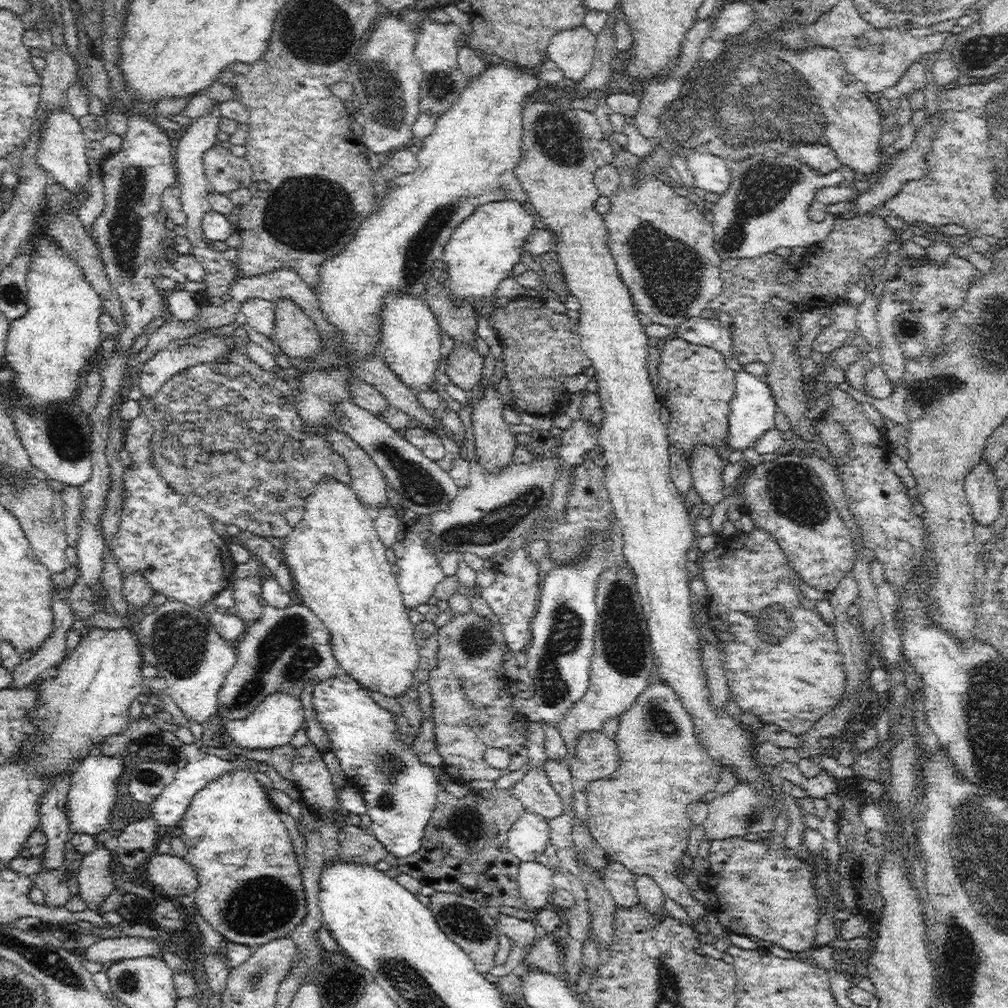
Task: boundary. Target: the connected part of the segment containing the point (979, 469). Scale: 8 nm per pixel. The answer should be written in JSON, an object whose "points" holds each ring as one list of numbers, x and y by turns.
{"points":[[983,458,969,472,964,486,972,515,978,525,992,526,998,516,1002,514,1002,494,998,490,995,469,992,469]]}

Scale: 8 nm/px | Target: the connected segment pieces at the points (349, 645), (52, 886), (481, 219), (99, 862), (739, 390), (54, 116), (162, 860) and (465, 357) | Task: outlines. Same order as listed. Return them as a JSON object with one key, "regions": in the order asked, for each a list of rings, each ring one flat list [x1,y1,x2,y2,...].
{"regions":[[[322,478,316,484,316,490,312,492,312,496,308,496,308,500,304,503,304,518,302,522,296,524,293,532,285,536,284,546,282,551,285,556,285,563,289,566,289,571,293,577,294,590,296,591,297,600,307,606,314,614,326,625,330,631,332,643,332,655,338,661,340,670,348,673,353,679,359,682,360,685,371,689,373,691,381,692,386,696,394,697,404,694,410,685,416,680,414,677,414,670,417,669,419,663,419,646,416,644,414,633,415,625,408,619,409,609,404,604,404,598,397,584,397,575,392,573,391,564,386,559,386,546,380,541,376,530,373,528,374,520,371,514,368,513,367,508,364,507,362,501,357,498,357,495,352,491,349,485,337,482,334,478]],[[58,869,42,870,33,876,34,885,44,893,45,902,48,906,64,907,70,891,68,891,68,879]],[[505,200,500,202,487,202,480,205,464,222,458,224,444,248,443,260,447,264,449,281,444,287,450,289,450,297,454,301,470,303,472,298,488,298,494,294,499,282,508,277,513,266,520,262,523,256,524,243,528,235,534,230,534,217,524,209,522,203,516,200]],[[100,843,83,855,82,863,77,873,79,886,78,895,87,904,87,909,96,910,107,896,114,890,114,881,110,877,112,854]],[[744,366,736,373,735,395,732,397,728,414,728,442,732,451,744,451,754,448,756,439,767,430,774,429,774,415,777,412,776,401,772,397,772,389,757,376,746,372]],[[67,108,52,110,43,122,40,144,34,158,50,175,52,181,60,183,74,194,86,189,91,173,87,157,87,141,78,121]],[[155,853,147,862,149,880,159,892,169,896,186,896,199,885,197,872,186,858]],[[470,343,456,344,454,350,447,356,446,374,450,382,471,392,481,382,484,357]]]}

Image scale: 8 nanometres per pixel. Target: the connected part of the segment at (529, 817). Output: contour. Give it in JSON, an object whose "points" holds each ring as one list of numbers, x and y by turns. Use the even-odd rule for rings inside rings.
{"points":[[524,810,508,830,507,845,510,852,521,861,535,861,551,840,547,821,542,816]]}

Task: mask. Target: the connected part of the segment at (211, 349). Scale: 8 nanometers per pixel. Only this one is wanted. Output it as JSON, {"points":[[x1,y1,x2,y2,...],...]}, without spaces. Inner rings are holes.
{"points":[[202,328,190,336,196,335,196,338,200,340,195,341,194,343,182,344,177,348,166,348,166,350,158,350,150,360,144,362,142,366,142,372,139,374,139,383,143,396,148,400,153,400,155,394,160,390,160,387,167,381,172,378,175,374,178,374,181,370,185,368,194,366,200,363,214,362,216,360,229,360,229,354,233,348,235,348,235,342,232,342,232,346,227,344,225,336,222,335,206,335,206,332,211,328]]}

